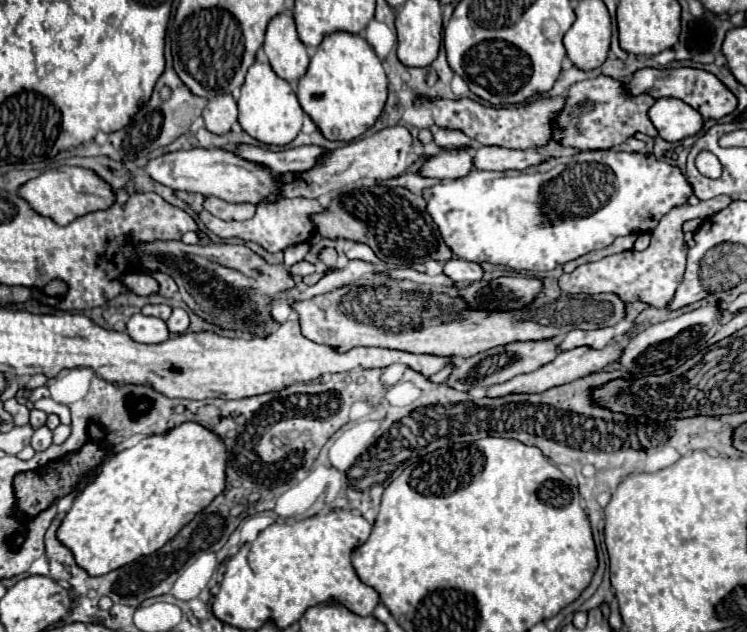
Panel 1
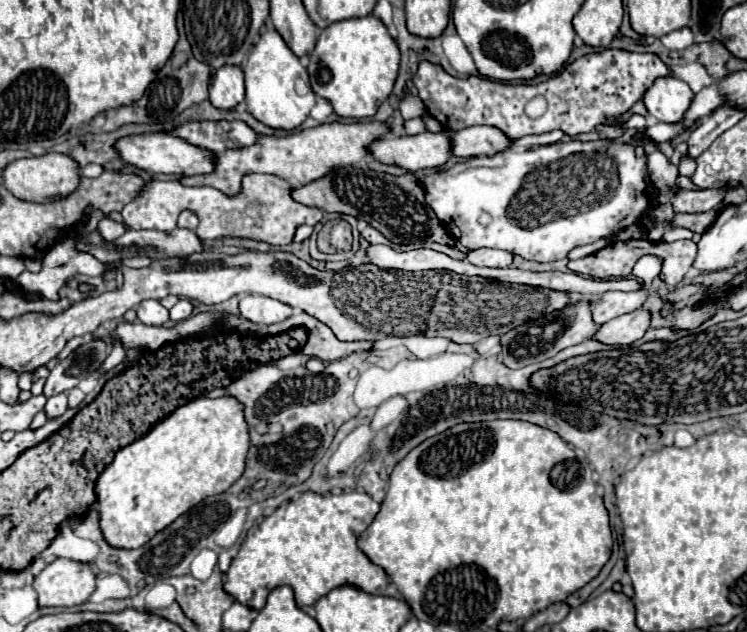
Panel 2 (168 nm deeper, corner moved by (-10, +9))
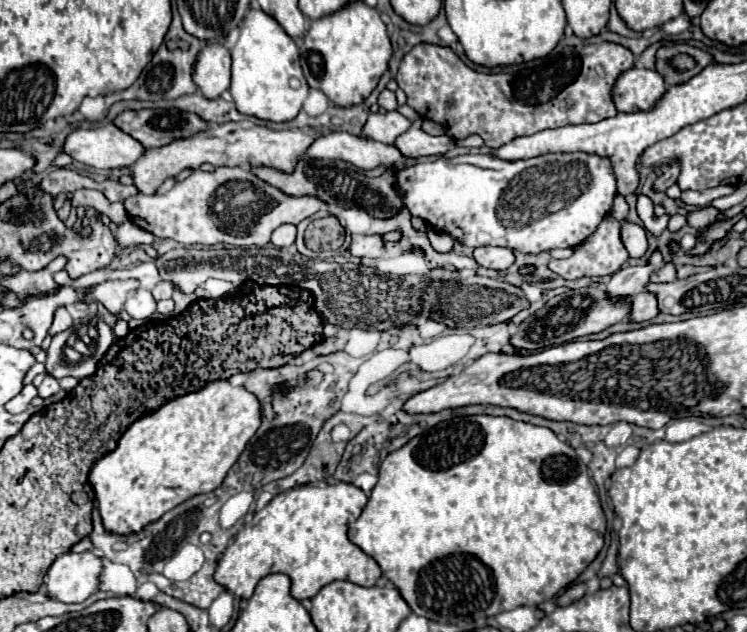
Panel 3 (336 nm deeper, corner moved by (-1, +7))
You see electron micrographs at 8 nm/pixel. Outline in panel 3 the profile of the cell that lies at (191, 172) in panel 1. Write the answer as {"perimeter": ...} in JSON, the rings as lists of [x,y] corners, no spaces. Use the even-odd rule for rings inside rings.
{"perimeter":[[[106,123],[96,129],[74,129],[62,147],[74,161],[96,169],[130,167],[144,151],[144,147],[120,131],[116,125]]]}

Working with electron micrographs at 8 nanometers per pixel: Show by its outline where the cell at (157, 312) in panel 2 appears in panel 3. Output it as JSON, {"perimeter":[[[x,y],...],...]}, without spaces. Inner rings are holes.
{"perimeter":[[[138,289],[126,299],[124,309],[134,319],[150,319],[156,313],[156,301],[148,289]]]}

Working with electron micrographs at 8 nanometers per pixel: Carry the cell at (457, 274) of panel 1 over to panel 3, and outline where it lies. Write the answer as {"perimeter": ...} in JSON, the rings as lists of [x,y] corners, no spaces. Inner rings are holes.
{"perimeter":[[[478,247],[474,249],[474,259],[486,269],[508,269],[514,263],[514,251],[506,247]]]}

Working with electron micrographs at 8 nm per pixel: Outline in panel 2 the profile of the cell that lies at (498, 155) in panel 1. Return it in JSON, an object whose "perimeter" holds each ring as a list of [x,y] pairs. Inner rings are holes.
{"perimeter":[[[489,125],[451,131],[451,137],[453,137],[453,155],[463,159],[491,157],[513,145],[511,137],[507,137],[501,129]]]}

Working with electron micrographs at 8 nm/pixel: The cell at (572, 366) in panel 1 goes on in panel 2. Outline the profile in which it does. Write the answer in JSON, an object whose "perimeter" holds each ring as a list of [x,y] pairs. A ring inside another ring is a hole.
{"perimeter":[[[643,309],[615,317],[597,329],[593,339],[611,347],[629,347],[645,335],[645,331],[649,329],[649,317],[651,315]]]}

